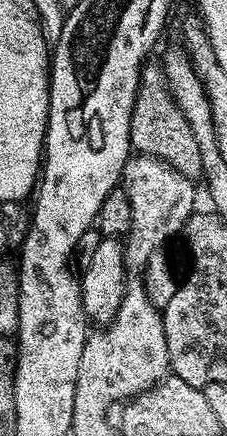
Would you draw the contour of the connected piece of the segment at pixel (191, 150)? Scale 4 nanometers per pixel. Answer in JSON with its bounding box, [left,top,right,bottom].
[129,63,203,181]

